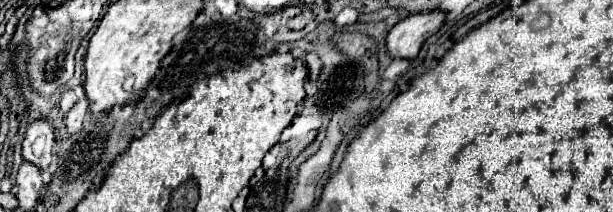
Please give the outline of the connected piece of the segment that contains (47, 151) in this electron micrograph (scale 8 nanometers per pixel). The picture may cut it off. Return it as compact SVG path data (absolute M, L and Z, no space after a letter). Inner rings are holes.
M34 119L26 127L26 135L22 141L22 157L32 161L40 169L48 169L54 159L56 135L52 125L46 119Z

